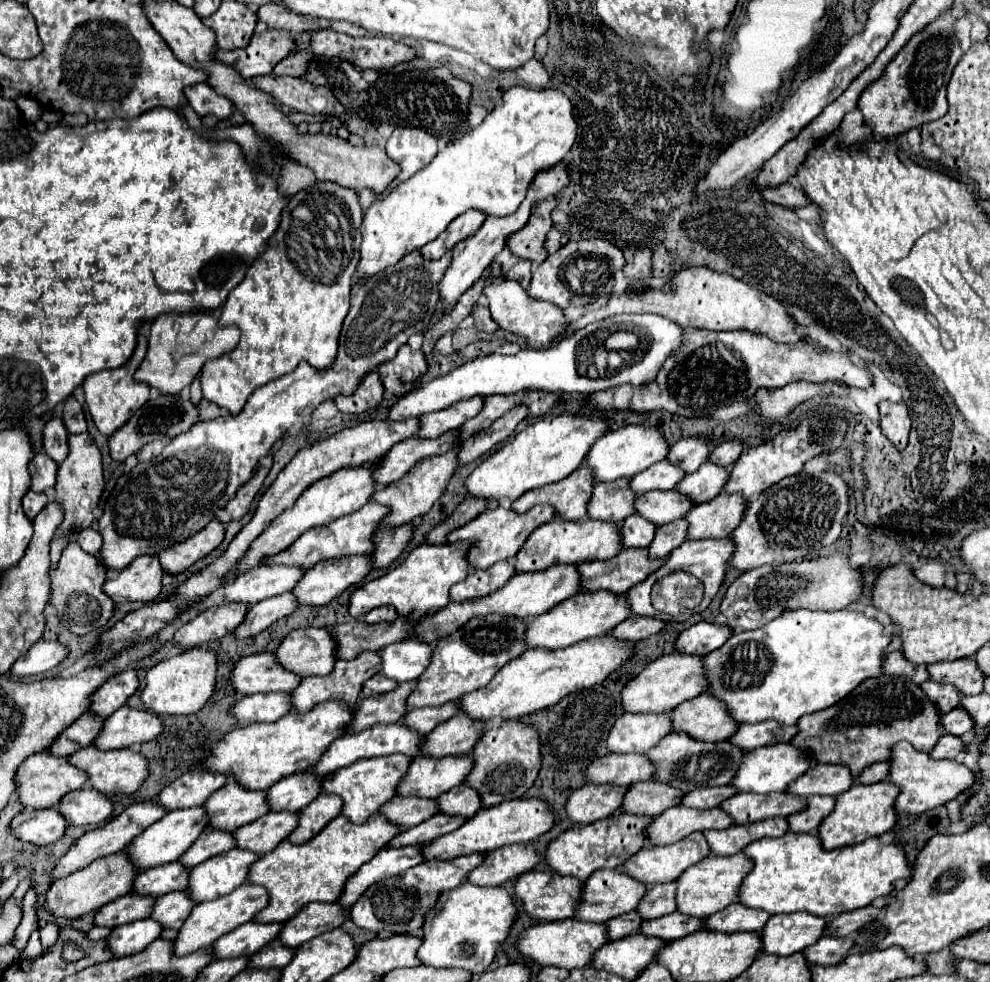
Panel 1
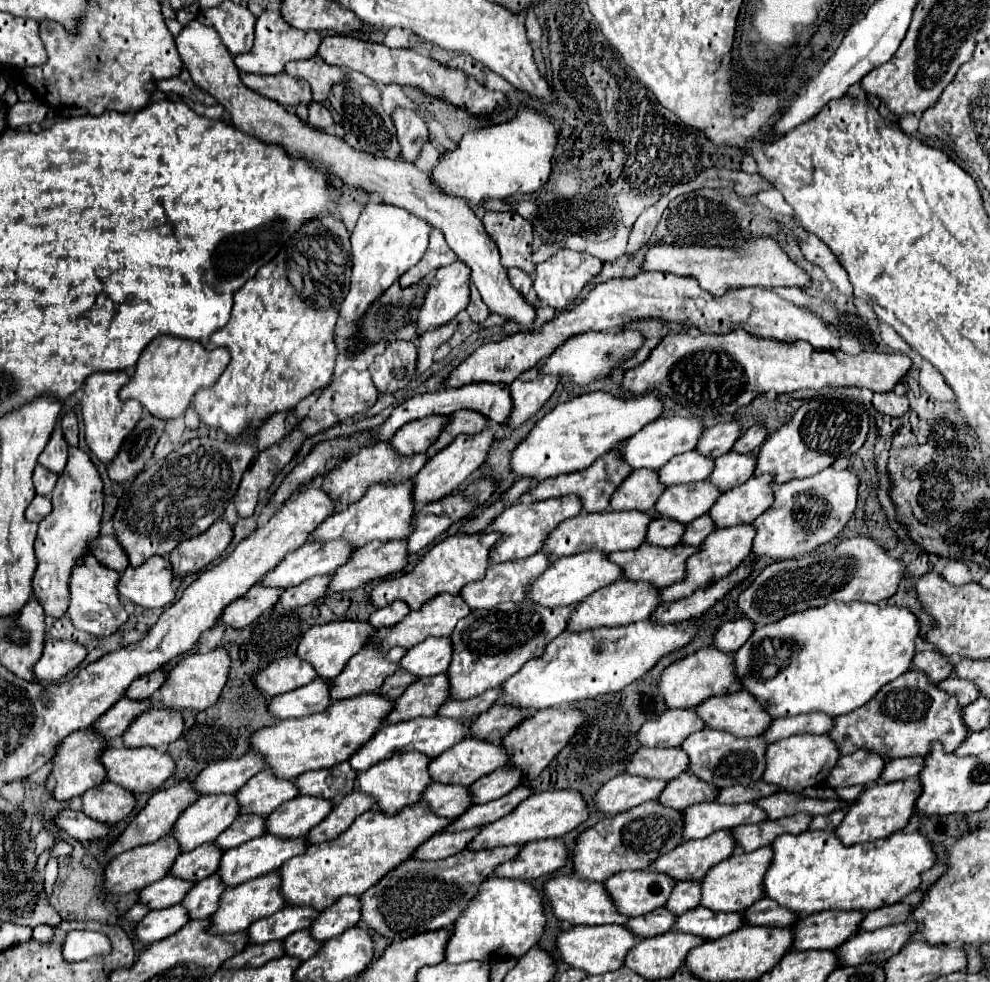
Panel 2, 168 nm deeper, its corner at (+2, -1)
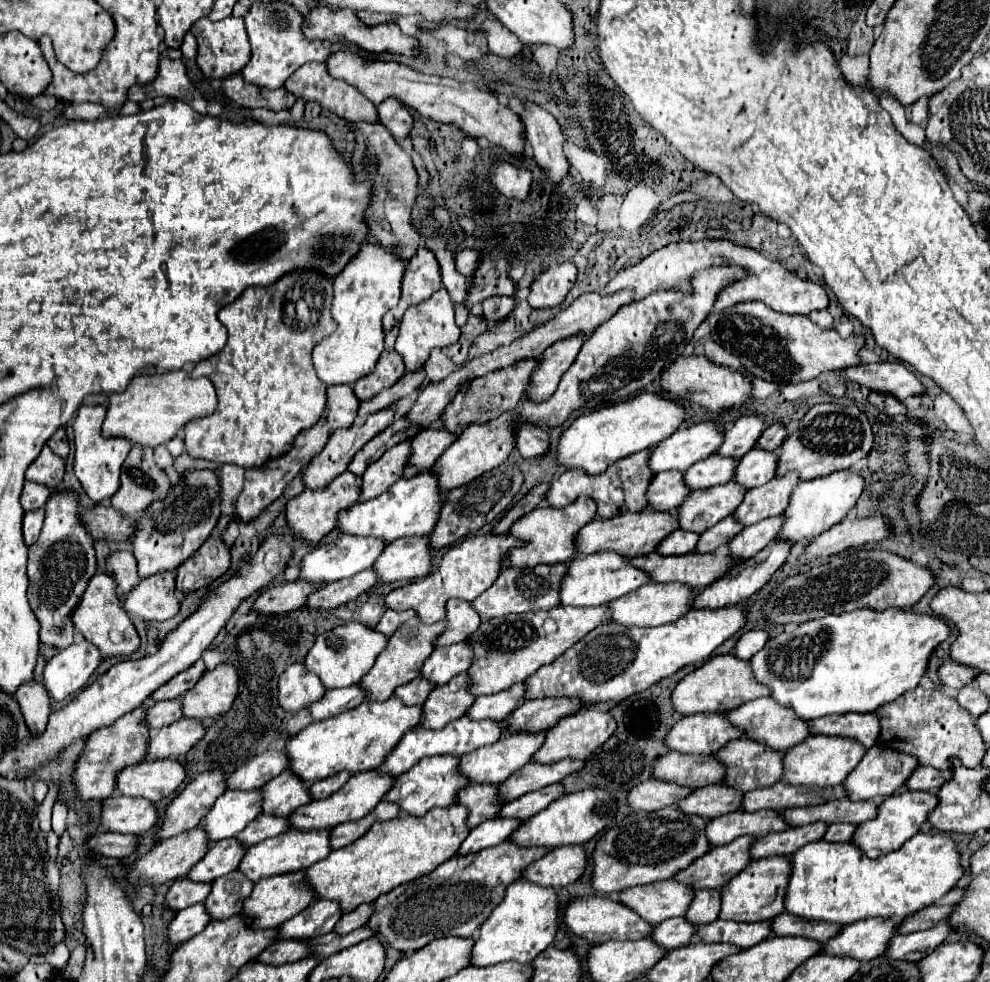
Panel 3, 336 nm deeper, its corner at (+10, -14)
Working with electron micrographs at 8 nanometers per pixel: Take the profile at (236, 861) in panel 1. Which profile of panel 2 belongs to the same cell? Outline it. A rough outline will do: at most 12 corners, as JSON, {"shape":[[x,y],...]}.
{"shape":[[272,834],[226,850],[216,870],[226,888],[264,876],[302,854],[306,838]]}

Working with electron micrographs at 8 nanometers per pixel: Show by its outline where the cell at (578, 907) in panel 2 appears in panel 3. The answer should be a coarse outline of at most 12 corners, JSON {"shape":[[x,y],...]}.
{"shape":[[612,897],[574,899],[564,921],[592,943],[652,935]]}

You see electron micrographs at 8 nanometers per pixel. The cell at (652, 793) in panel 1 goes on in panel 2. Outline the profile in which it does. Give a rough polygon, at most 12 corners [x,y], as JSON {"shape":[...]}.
{"shape":[[684,772],[658,802],[674,810],[712,802],[718,788]]}

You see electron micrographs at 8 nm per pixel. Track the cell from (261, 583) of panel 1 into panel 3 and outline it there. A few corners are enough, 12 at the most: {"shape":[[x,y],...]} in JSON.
{"shape":[[342,535],[312,549],[300,577],[346,579],[372,567],[386,543]]}

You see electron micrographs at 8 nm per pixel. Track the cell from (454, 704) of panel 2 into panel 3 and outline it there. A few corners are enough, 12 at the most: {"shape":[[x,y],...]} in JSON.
{"shape":[[526,683],[478,697],[470,719],[506,719],[526,693]]}

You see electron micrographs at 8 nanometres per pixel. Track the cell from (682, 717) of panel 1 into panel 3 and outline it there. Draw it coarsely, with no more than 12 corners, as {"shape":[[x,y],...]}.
{"shape":[[754,699],[726,717],[746,737],[786,751],[810,737],[806,719]]}

